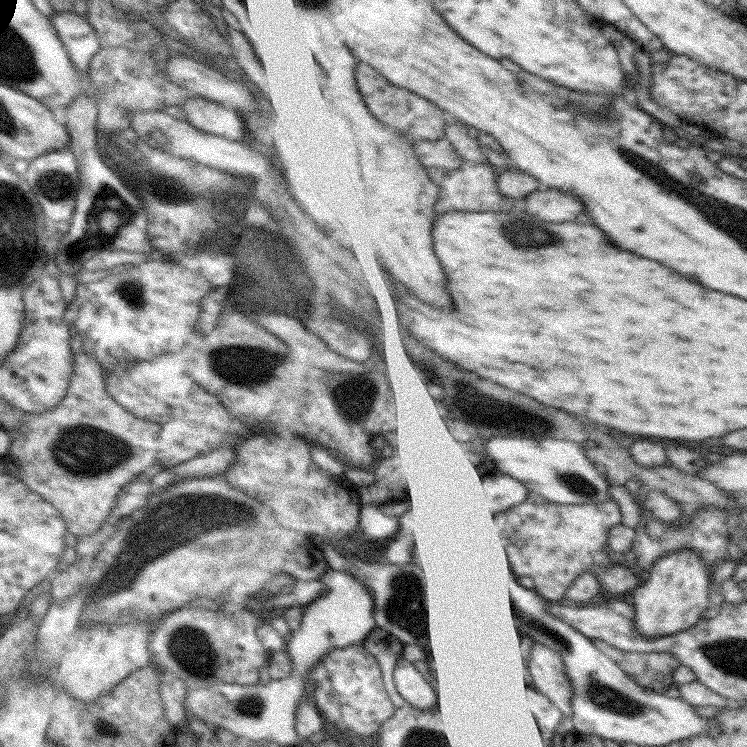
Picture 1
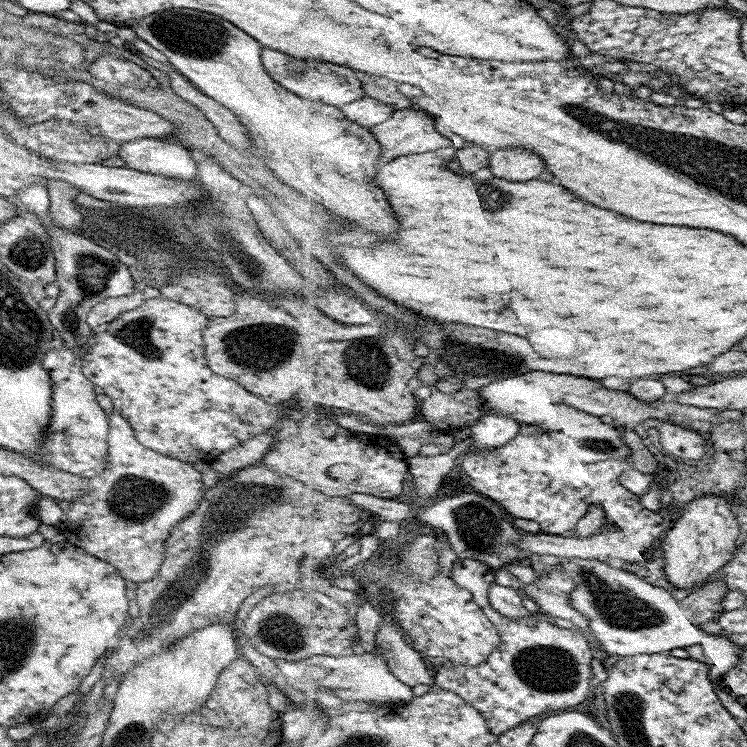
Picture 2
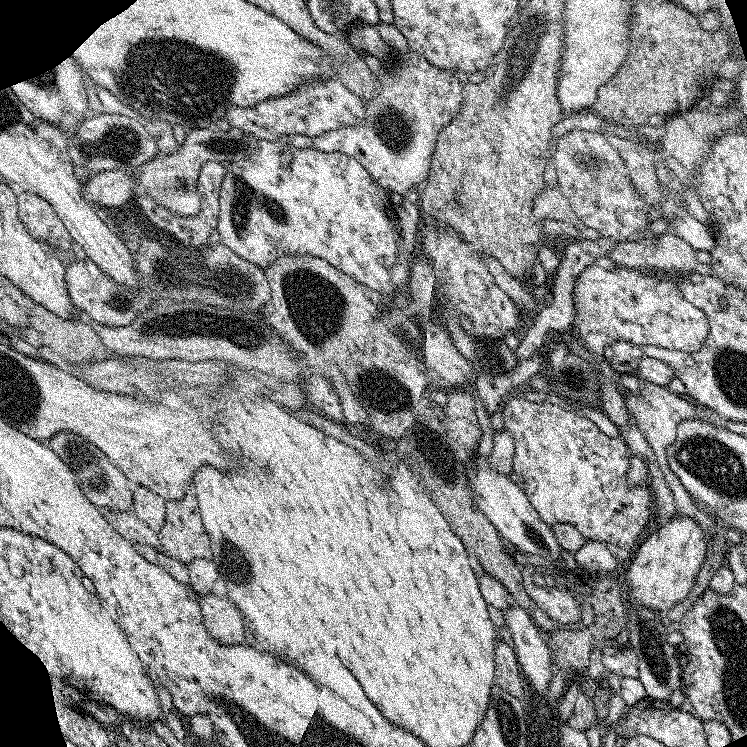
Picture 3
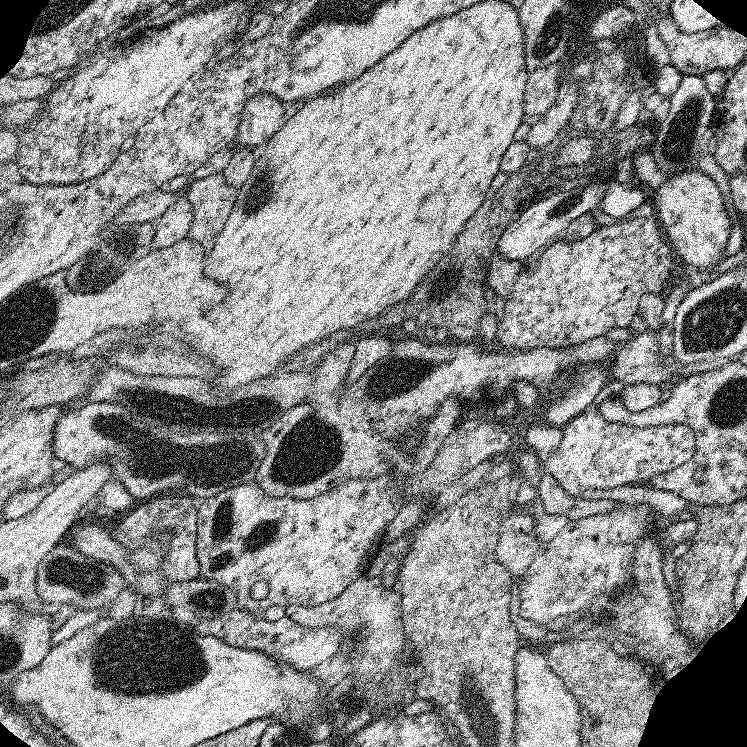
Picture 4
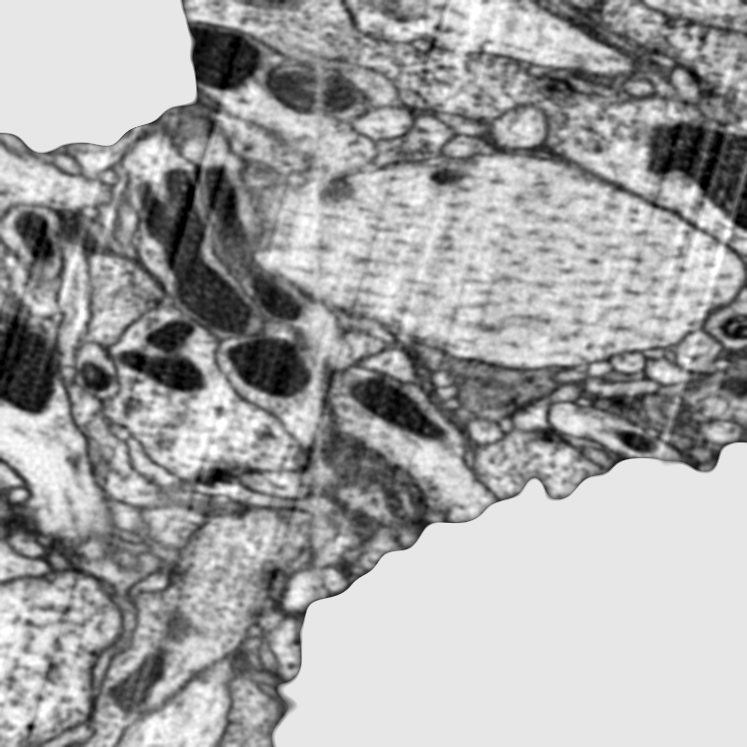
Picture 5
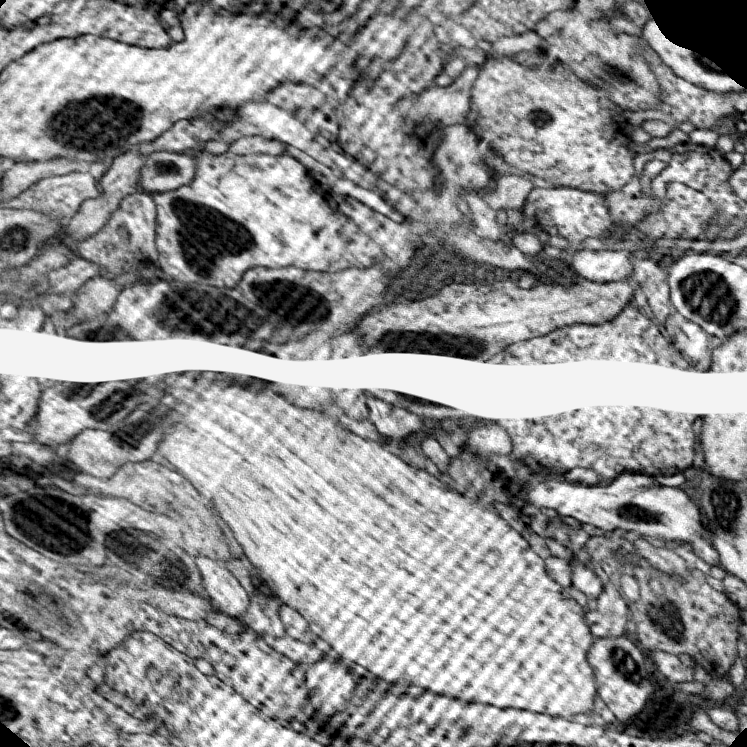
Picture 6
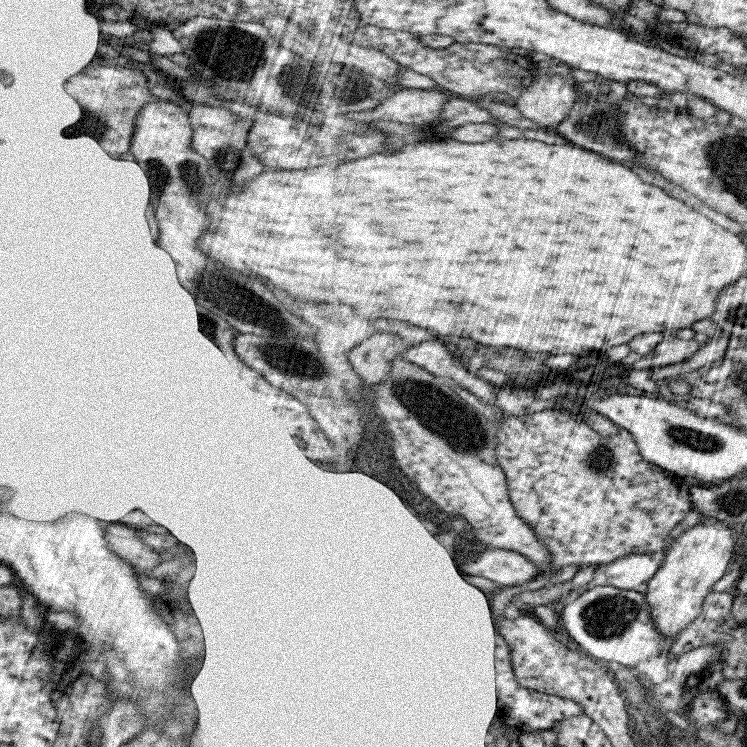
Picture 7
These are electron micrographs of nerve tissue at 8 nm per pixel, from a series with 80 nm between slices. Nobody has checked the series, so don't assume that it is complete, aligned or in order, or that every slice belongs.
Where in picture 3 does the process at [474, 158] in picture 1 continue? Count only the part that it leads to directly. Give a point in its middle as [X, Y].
[127, 524]

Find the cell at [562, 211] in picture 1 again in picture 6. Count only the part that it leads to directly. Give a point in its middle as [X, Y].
[331, 688]

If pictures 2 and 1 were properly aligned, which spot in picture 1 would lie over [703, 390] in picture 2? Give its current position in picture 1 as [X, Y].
[698, 461]

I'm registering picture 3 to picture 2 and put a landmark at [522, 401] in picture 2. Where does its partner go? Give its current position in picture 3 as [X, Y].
[490, 476]

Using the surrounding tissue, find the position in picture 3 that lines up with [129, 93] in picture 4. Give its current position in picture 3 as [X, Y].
[85, 634]

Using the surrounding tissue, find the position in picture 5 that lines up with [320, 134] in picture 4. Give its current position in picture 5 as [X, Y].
[539, 193]

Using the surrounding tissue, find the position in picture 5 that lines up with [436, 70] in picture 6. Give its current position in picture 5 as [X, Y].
[238, 634]

